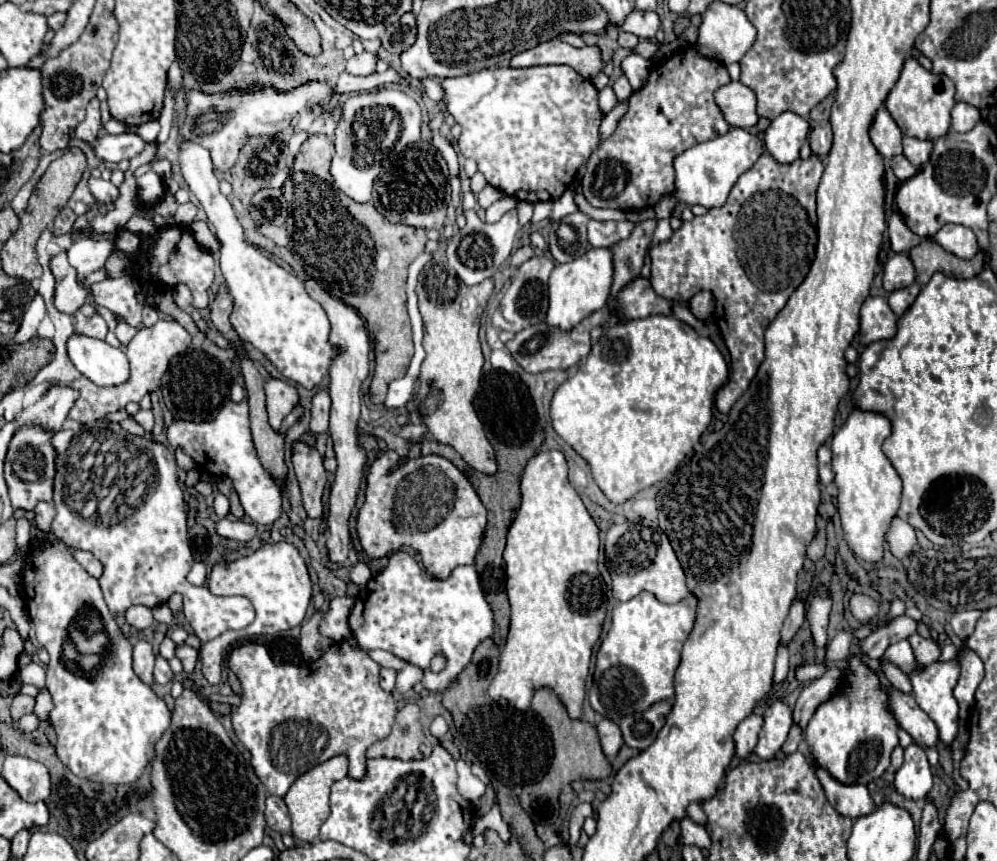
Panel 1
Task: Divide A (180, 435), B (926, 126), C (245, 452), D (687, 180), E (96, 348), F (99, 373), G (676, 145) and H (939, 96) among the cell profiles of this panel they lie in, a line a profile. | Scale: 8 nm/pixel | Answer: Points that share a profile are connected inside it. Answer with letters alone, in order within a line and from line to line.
A C
B H
D
E F
G

